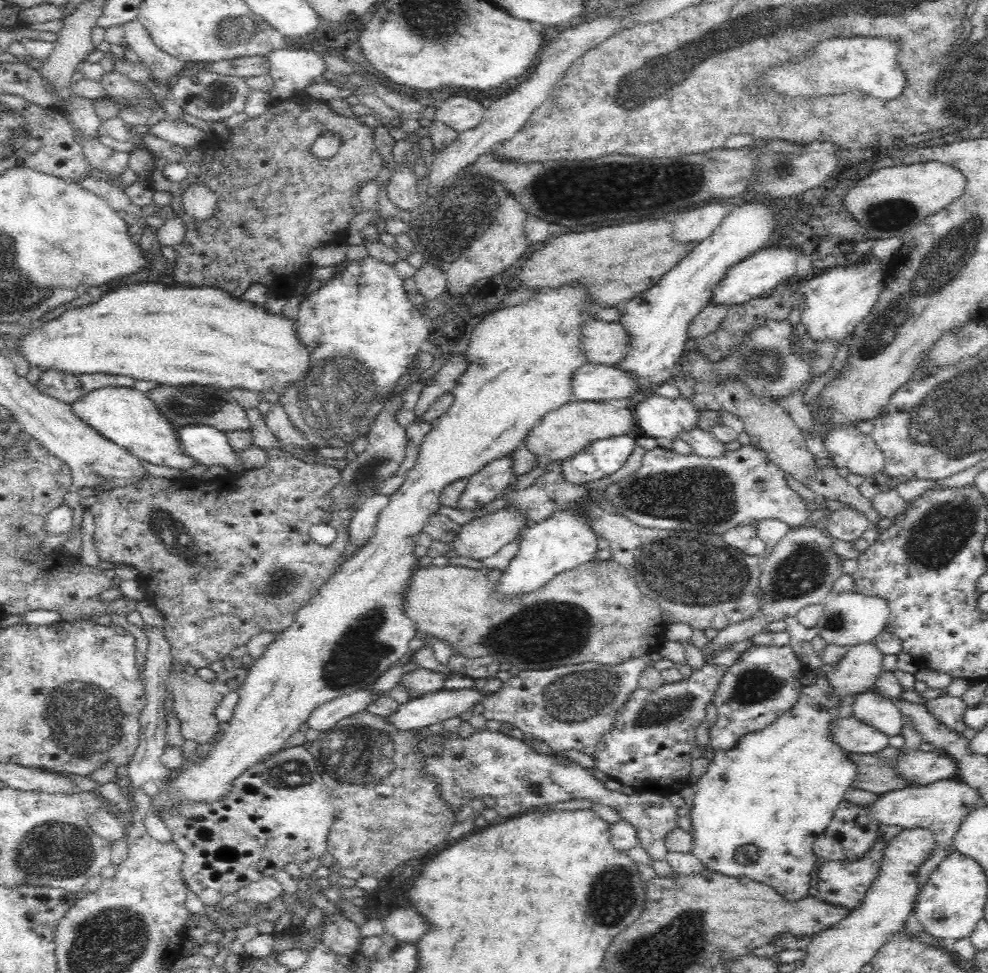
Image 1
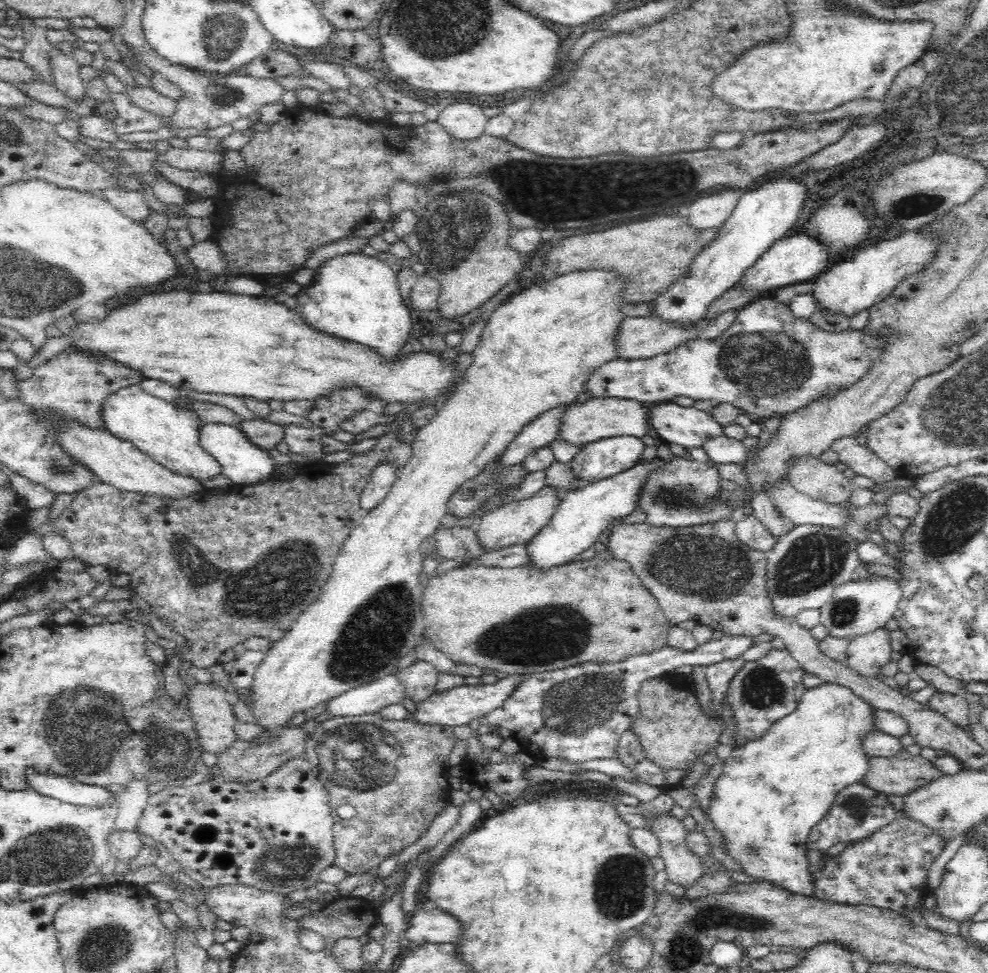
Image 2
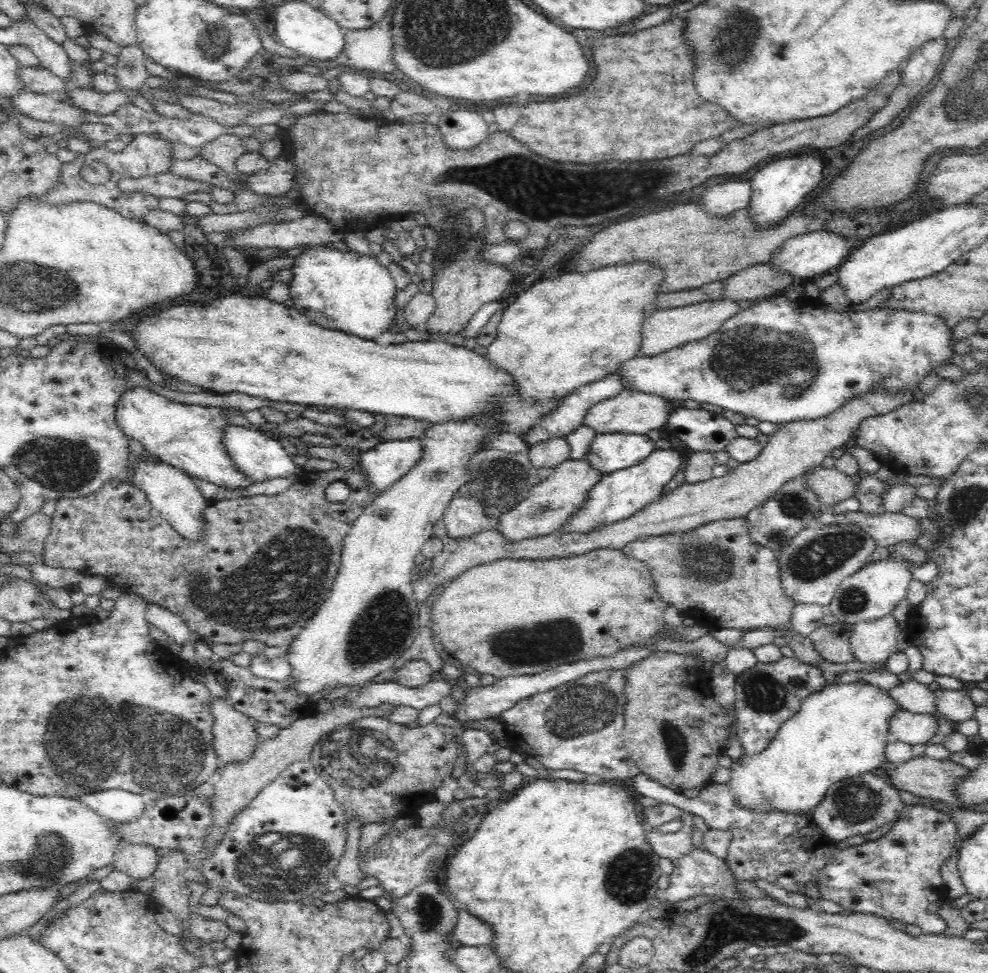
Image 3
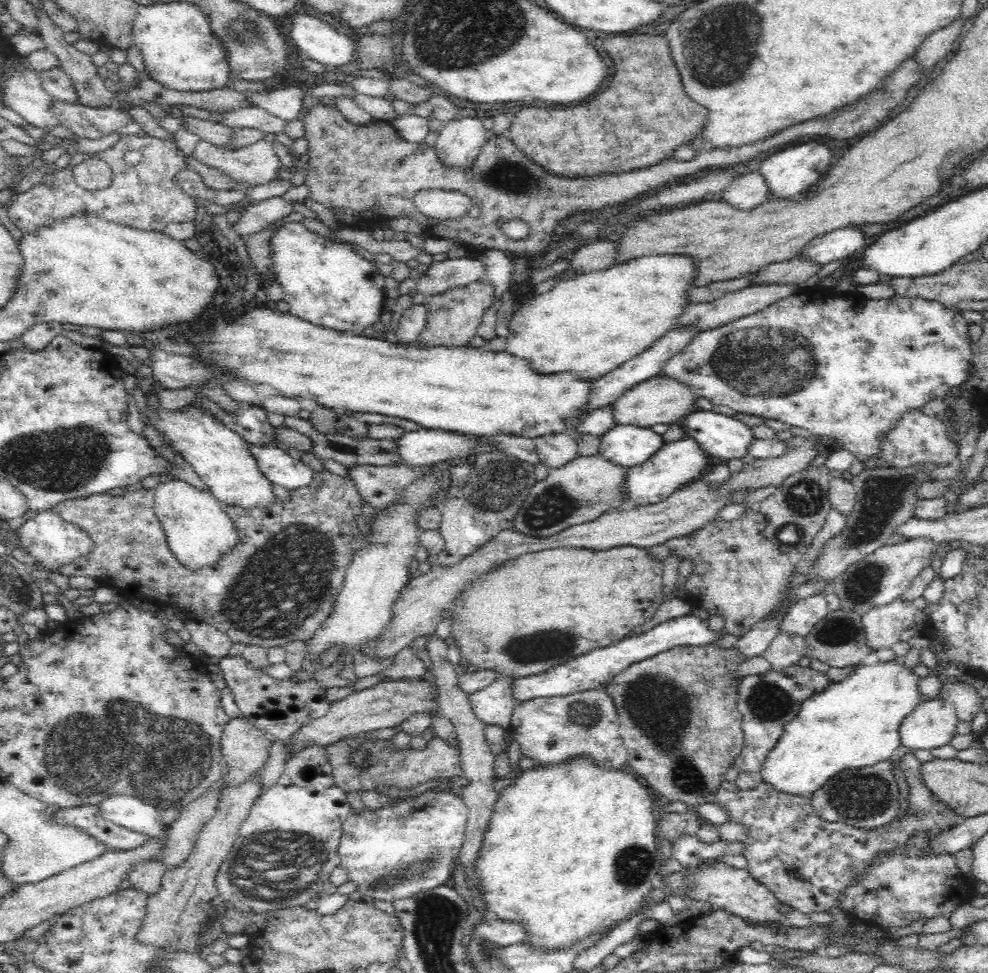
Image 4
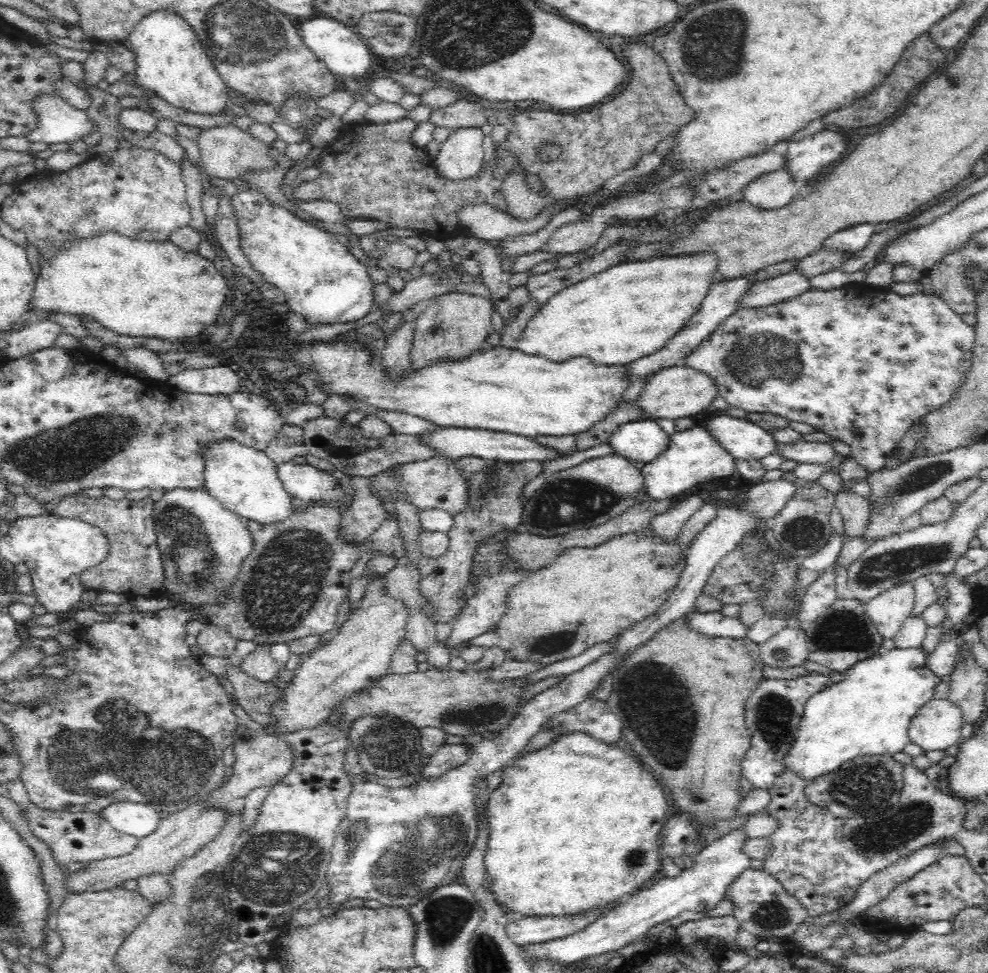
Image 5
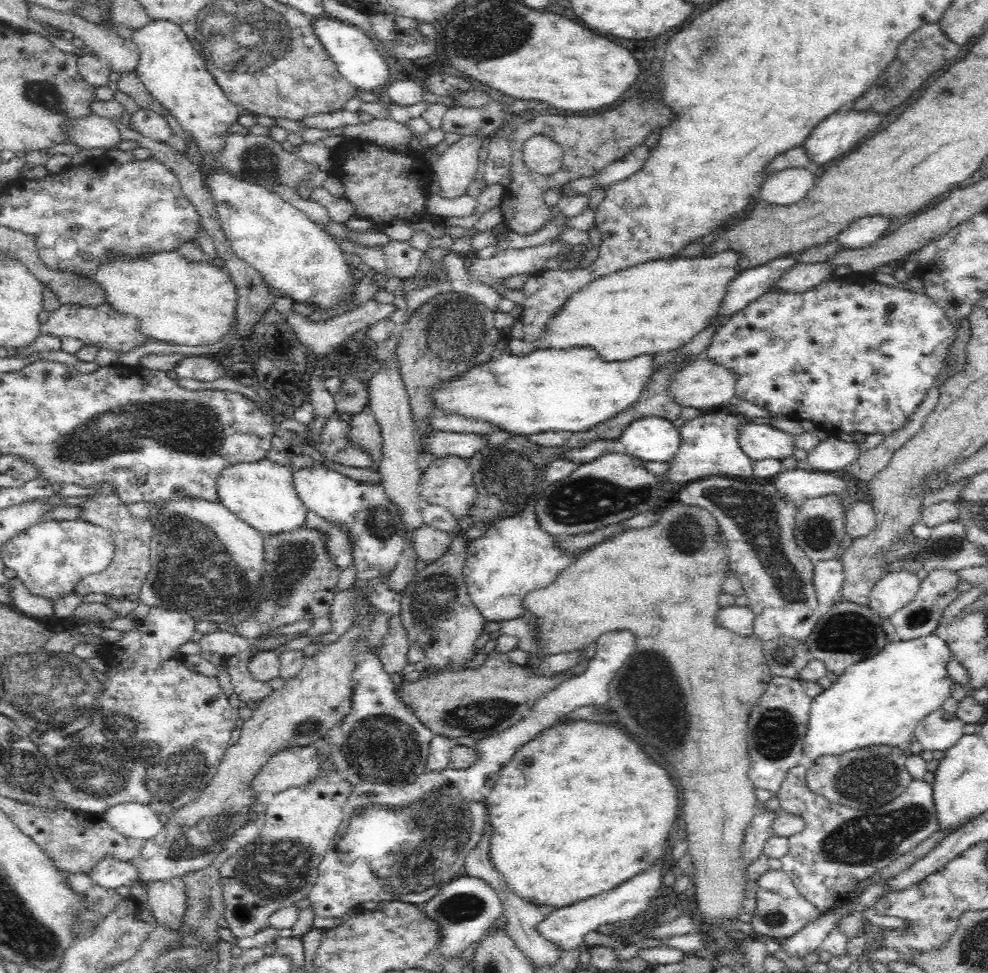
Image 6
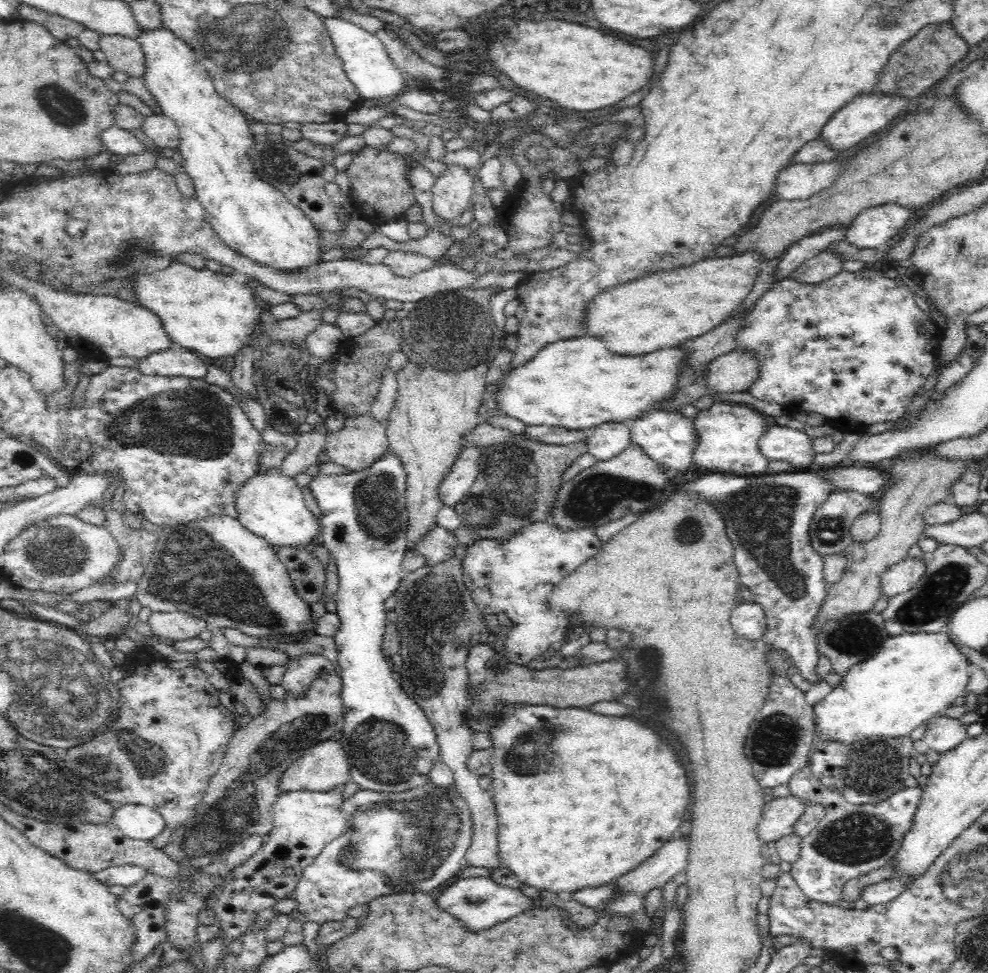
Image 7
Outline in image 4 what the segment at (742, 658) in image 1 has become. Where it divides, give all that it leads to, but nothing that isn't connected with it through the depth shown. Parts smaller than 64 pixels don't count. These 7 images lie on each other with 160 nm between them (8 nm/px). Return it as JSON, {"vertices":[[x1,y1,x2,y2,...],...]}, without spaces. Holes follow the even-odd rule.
{"vertices":[[798,665,785,666,766,672,745,676,737,684,737,709,743,717,742,750,736,755,734,766,738,770,755,775,761,767,766,753,774,746,778,737,783,733,783,727,800,712,802,703,813,694,824,690,830,684,825,673,811,667]]}

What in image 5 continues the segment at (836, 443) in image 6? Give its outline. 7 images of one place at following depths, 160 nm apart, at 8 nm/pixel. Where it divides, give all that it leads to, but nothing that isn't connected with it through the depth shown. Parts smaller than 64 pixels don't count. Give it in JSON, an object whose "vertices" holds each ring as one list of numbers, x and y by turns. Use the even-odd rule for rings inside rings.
{"vertices":[[800,441,796,444,776,443,774,454,782,456,784,460,794,460,798,463,826,464,836,456,836,451,831,444,825,442]]}

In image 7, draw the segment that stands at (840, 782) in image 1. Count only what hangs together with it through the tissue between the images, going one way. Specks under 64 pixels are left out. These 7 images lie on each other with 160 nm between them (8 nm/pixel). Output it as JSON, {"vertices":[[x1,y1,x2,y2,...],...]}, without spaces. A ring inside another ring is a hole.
{"vertices":[[945,629,932,633,906,633,889,637,874,656,851,666,840,684,833,688,828,696,824,696,824,700,814,704,815,736,843,746,852,746,860,740,874,736,900,738,910,735,914,728,950,708,958,696,964,694,964,687,968,684,972,669,949,635,950,632]]}

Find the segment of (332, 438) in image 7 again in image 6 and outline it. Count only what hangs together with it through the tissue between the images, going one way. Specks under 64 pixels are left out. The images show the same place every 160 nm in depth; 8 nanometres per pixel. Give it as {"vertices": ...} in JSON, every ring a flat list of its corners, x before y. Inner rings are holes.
{"vertices":[[369,406,357,412,350,421,351,432,349,438,359,446,364,446,372,454,376,461,375,466,370,469,377,472,378,462,382,458,383,439,381,429,377,424,373,412]]}

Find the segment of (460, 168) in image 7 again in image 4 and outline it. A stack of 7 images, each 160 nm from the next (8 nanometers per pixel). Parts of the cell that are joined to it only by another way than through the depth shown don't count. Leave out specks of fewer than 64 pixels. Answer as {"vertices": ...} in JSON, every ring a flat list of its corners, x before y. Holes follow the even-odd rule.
{"vertices":[[464,114,455,120,445,121,444,128,438,133,435,151,438,158,446,161,446,164,469,167,471,160,479,155,482,145,486,141,486,128,482,125,482,120,478,116,466,116]]}

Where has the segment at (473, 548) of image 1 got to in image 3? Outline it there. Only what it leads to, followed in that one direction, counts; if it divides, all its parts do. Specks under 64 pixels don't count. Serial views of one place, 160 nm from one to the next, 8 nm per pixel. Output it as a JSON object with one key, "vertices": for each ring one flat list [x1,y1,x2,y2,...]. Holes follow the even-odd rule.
{"vertices":[[566,460,558,464,546,480,533,486,524,500,497,516,495,532,510,542,522,542,558,532,569,515,582,506,588,490,600,478,602,475,598,475,584,460]]}

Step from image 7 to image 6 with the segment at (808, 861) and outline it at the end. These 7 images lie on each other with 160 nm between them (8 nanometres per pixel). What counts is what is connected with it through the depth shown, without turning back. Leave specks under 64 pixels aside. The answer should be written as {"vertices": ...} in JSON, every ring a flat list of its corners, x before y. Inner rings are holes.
{"vertices":[[802,763,786,773,779,791,776,793,782,810,802,819,803,827,797,833,787,838,786,854,779,862,781,869,792,879,793,885,804,899,812,904,820,914,828,912,851,900,858,882,870,878,884,866,894,862,902,854,924,842,940,830,940,817,934,803,932,783,922,779,912,779,908,788,892,802,882,807,850,808,841,804,831,804,822,797,810,792,806,786,806,775,809,769,807,763]]}

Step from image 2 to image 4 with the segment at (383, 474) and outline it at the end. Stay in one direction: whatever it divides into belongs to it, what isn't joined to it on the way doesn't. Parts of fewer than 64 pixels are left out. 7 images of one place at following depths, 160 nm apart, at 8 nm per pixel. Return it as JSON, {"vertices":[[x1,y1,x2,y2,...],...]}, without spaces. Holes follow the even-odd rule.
{"vertices":[[418,429,405,434,396,442,396,457,398,462,394,467,421,468,434,462,450,461,454,458,471,459,484,452,496,452,476,439,468,441,458,436,458,433,439,429]]}

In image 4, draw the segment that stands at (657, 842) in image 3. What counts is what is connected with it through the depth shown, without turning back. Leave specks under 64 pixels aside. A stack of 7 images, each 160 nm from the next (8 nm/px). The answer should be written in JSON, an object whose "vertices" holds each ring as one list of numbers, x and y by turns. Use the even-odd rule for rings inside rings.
{"vertices":[[683,834,671,842,672,858,678,860,683,867,700,866,706,859,720,859,723,855,740,855,741,842,730,844,729,842,706,843,700,841,696,835]]}

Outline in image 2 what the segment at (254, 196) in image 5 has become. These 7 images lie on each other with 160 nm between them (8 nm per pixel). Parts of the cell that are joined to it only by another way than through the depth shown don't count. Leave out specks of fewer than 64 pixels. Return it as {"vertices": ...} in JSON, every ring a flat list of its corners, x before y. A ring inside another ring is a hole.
{"vertices":[[359,252,338,256,314,269,310,285,296,294,300,318,310,326,342,342,367,346,386,362,396,362,400,350,412,339,411,306,402,298,396,272,376,256]]}

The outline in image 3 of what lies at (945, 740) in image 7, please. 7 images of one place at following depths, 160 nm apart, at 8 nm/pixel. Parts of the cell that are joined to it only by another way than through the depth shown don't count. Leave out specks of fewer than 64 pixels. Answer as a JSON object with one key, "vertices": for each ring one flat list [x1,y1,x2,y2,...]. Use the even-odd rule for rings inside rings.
{"vertices":[[900,708,888,718,887,730,888,734,904,743,926,744,936,734,941,720,930,713,914,714]]}

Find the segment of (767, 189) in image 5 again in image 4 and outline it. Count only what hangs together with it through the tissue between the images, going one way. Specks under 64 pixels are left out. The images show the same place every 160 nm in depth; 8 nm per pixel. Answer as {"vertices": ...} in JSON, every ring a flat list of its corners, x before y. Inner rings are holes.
{"vertices":[[759,172,735,174,734,178,726,183,720,193,720,200,738,210,749,211,767,200,766,183]]}

